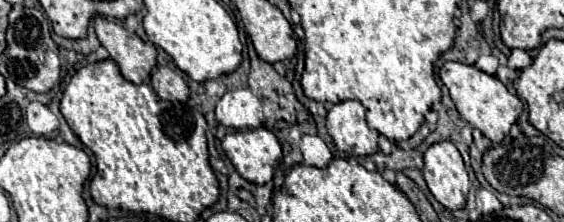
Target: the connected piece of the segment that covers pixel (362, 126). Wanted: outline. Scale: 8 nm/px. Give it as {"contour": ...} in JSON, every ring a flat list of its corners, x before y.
{"contour":[[336,103,328,111,326,129,338,151,346,151,350,155,372,155,378,151,378,133,368,129,362,103]]}

